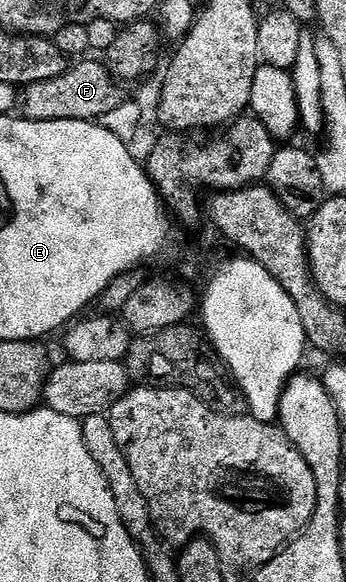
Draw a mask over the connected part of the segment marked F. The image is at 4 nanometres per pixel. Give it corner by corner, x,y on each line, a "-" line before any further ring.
84,58
73,63
58,78
50,82
34,82
23,89
18,104
25,120
50,122
51,120
90,120
99,121
102,114
118,110
126,99
126,93
120,88
111,72
103,63
95,64
92,58

